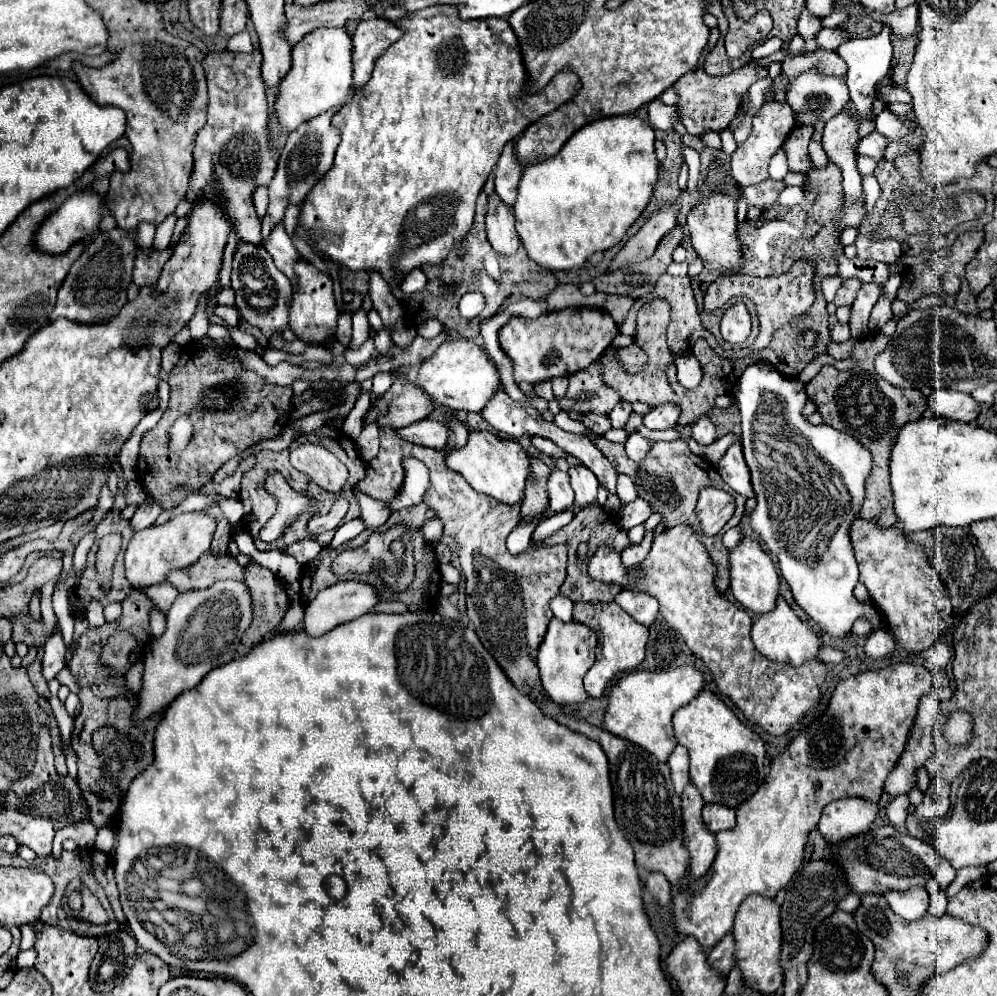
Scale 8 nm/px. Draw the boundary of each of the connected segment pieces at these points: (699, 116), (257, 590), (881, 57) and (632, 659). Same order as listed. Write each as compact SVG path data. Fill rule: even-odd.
M698 64L694 72L684 74L678 84L674 84L680 100L678 100L678 108L680 108L680 116L682 116L682 124L686 126L688 134L692 138L700 138L706 130L712 132L722 132L730 126L732 118L736 116L736 110L740 106L742 100L742 92L746 92L746 84L754 84L756 80L764 78L768 74L766 68L758 68L754 64L742 66L740 70L734 70L726 76L710 76L704 72L704 64Z
M252 562L248 568L246 586L252 592L252 624L248 632L242 636L244 646L260 644L262 636L272 634L276 626L282 622L286 612L286 588L284 582L278 580L268 568Z
M884 23L882 31L876 36L870 38L854 38L848 40L846 44L842 44L836 52L840 58L844 58L844 62L848 64L848 72L846 72L846 84L850 88L850 98L856 106L856 110L864 116L862 124L860 124L860 134L870 134L874 130L874 122L868 118L870 116L870 108L872 102L876 98L876 84L886 76L888 68L890 68L890 60L892 60L892 44L890 44L890 27Z
M578 602L574 606L574 620L590 626L600 638L598 660L594 662L594 666L584 676L584 686L586 686L588 696L600 698L604 694L606 686L610 684L610 680L614 680L618 674L634 670L644 660L646 642L648 642L648 628L644 624L638 624L632 616L628 616L616 602L608 602L608 604Z

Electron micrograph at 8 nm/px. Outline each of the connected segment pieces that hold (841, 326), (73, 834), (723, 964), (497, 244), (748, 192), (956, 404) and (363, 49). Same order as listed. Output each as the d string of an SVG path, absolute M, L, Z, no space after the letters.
M838 322L830 330L831 341L842 343L851 338L851 332L848 324Z
M84 820L84 822L76 822L76 824L70 824L62 830L58 830L54 836L54 848L52 848L52 854L56 858L62 856L62 850L64 850L62 844L68 838L72 838L80 848L92 848L94 840L96 840L96 828L92 826L90 820Z
M728 932L716 946L710 948L708 962L712 964L712 968L716 968L718 972L724 972L724 976L728 976L728 972L734 964L734 936L732 936L732 932Z
M496 194L488 202L486 232L488 232L488 240L490 240L492 248L500 254L510 256L520 248L520 238L514 228L512 208L502 204Z
M764 180L762 184L750 186L750 188L740 188L738 196L742 194L748 202L748 206L754 206L758 210L768 210L778 206L778 194L784 190L784 182L774 182L774 180Z
M934 390L930 396L930 408L936 416L958 422L974 422L980 412L980 404L970 394L956 390Z
M386 18L362 20L352 36L354 42L354 86L364 86L370 80L376 58L404 32Z

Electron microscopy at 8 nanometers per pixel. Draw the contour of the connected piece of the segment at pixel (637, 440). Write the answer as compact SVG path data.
M632 432L632 434L628 436L626 444L624 444L624 448L626 448L626 456L628 456L630 460L634 460L634 462L644 460L646 454L648 454L648 450L652 448L652 444L654 444L652 440L644 438L644 436L638 434L638 432Z

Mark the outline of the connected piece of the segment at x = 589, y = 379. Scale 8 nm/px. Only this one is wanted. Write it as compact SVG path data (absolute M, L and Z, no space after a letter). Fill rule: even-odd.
M598 364L588 370L570 376L570 384L564 398L556 398L560 410L580 412L580 414L610 414L620 402L618 392L608 388L602 380Z

